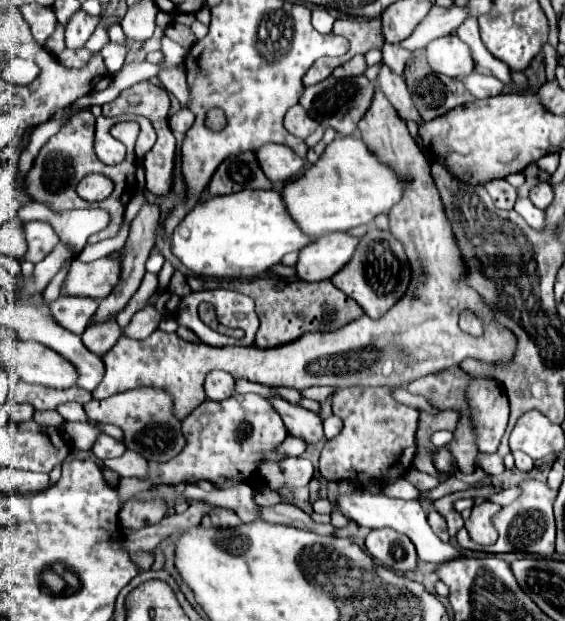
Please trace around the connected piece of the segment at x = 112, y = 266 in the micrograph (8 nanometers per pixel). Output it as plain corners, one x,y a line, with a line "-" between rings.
120,251
92,263
80,263
78,259
74,259
62,283
62,295
88,297
100,301
110,295
112,287
118,283
118,277

